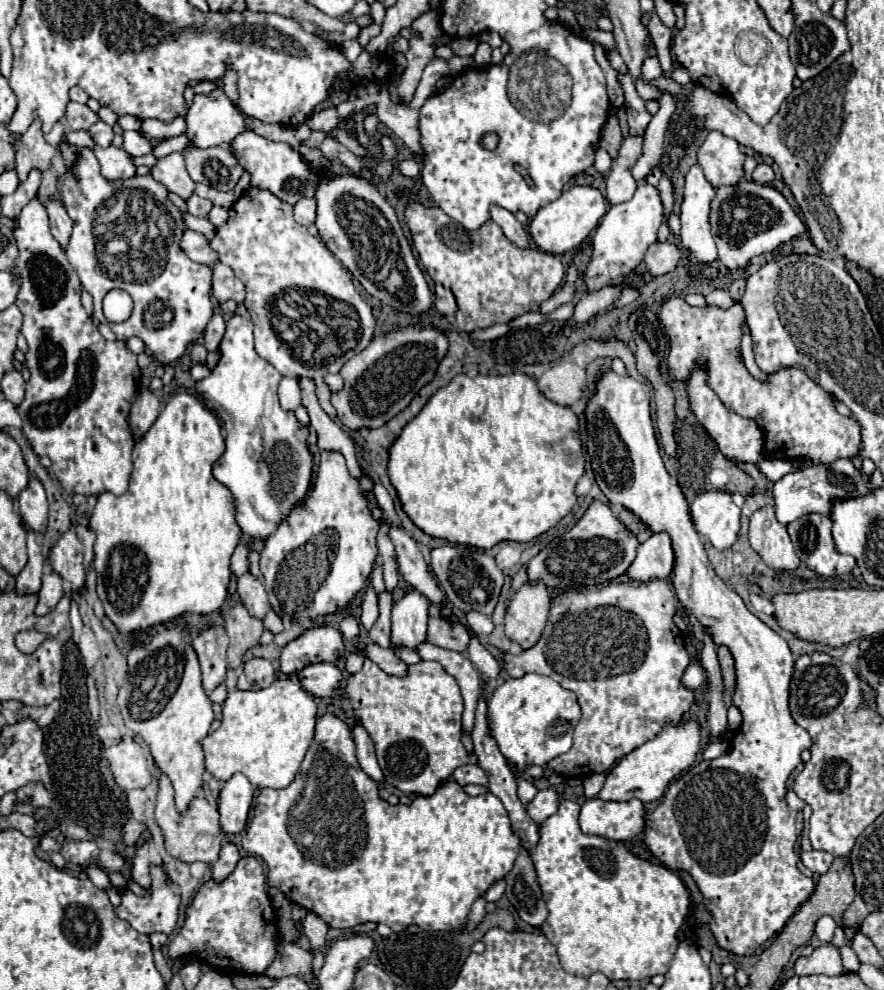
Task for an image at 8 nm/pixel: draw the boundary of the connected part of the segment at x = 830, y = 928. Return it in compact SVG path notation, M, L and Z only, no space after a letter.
M820 917L816 923L816 929L814 929L814 935L822 943L830 943L834 939L834 929L836 929L836 923L832 917Z

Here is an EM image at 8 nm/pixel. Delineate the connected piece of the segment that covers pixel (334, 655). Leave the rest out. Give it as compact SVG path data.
M334 627L308 629L298 639L290 641L280 655L280 671L286 675L298 673L312 663L336 663L344 653L340 631Z

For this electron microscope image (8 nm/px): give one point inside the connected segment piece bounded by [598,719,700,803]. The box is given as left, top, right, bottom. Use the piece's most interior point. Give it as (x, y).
(644, 774)

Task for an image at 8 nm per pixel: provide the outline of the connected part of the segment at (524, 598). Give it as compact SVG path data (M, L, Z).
M538 581L534 585L530 583L524 583L516 595L512 597L508 609L506 609L506 635L520 643L522 649L530 649L542 635L542 629L544 629L544 623L546 623L546 617L548 617L548 609L550 609L550 595L548 595L548 587Z

